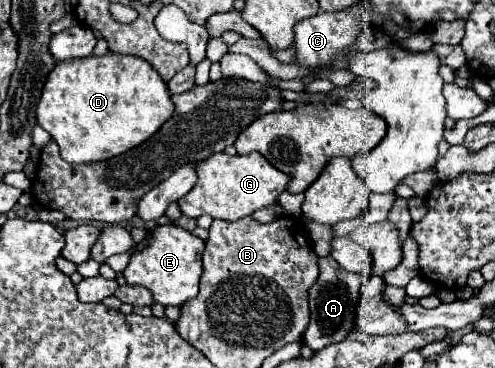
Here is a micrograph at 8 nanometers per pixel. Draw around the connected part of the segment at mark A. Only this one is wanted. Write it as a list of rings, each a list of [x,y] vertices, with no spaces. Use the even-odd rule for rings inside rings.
[[[330,255],[318,257],[318,267],[320,267],[320,275],[316,283],[308,289],[312,317],[310,317],[308,329],[304,331],[304,345],[310,347],[312,351],[318,351],[320,347],[346,339],[348,333],[356,327],[356,307],[362,295],[362,285],[364,285],[362,275],[350,273],[338,267],[338,263]]]

